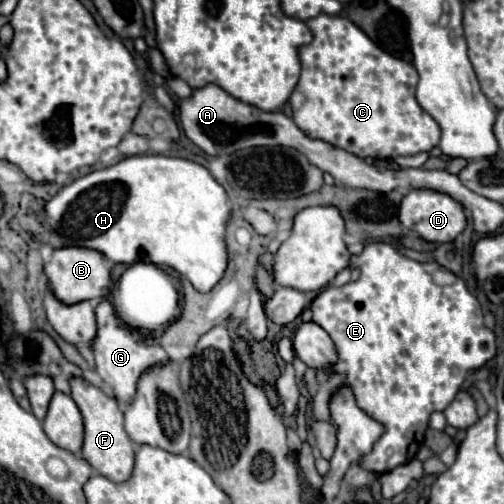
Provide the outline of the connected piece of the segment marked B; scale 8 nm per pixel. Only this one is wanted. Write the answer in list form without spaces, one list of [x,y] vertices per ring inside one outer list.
[[[78,246],[56,248],[52,254],[52,260],[44,266],[44,274],[46,274],[54,294],[66,304],[108,296],[110,288],[112,288],[110,262],[98,250],[92,250],[92,248],[78,248]]]

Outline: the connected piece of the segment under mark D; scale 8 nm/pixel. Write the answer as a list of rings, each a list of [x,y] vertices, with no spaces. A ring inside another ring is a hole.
[[[414,188],[402,198],[400,222],[404,224],[404,228],[418,232],[424,240],[444,244],[444,242],[452,242],[458,234],[462,234],[462,230],[466,228],[466,212],[464,206],[448,194],[426,188]]]

